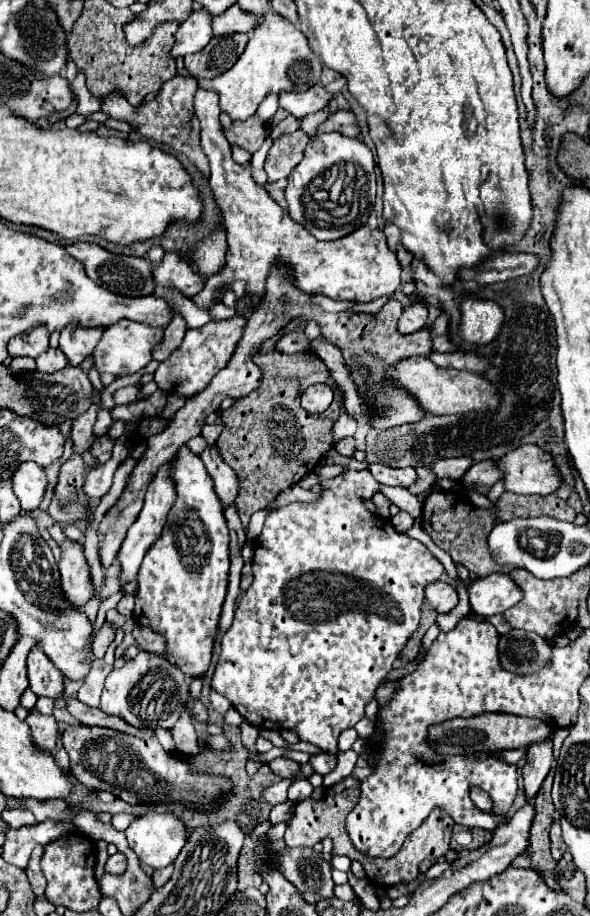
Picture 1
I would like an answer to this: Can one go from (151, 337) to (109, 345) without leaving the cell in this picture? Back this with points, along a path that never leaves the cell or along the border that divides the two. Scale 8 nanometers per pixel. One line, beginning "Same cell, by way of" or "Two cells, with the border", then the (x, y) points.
Same cell, by way of (140, 342)

